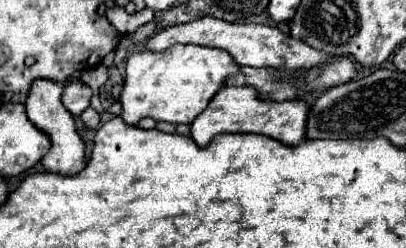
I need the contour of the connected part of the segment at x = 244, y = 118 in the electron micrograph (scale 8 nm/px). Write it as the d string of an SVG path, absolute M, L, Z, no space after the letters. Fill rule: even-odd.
M220 87L208 107L192 121L190 131L198 147L206 147L220 133L256 133L286 145L296 145L306 137L306 115L310 105L304 101L260 101L252 87Z

